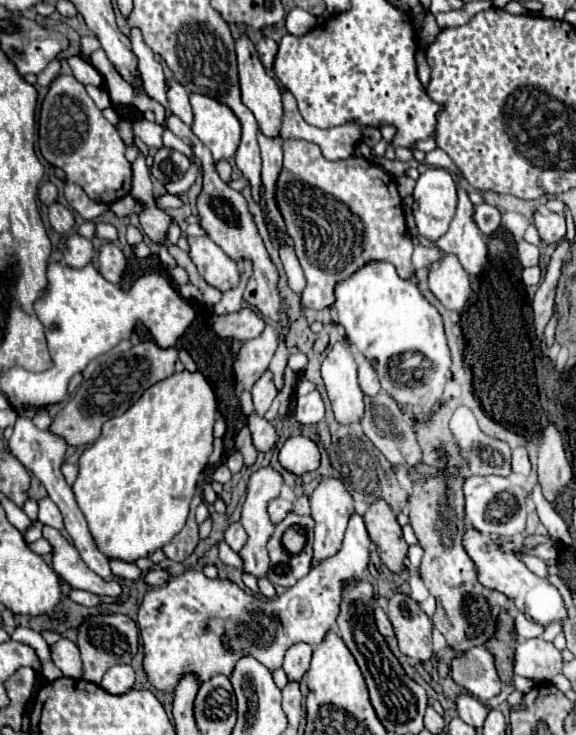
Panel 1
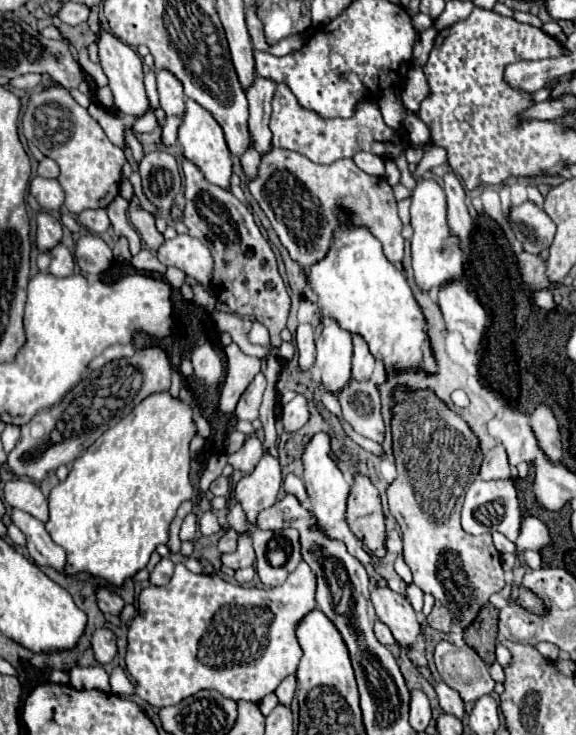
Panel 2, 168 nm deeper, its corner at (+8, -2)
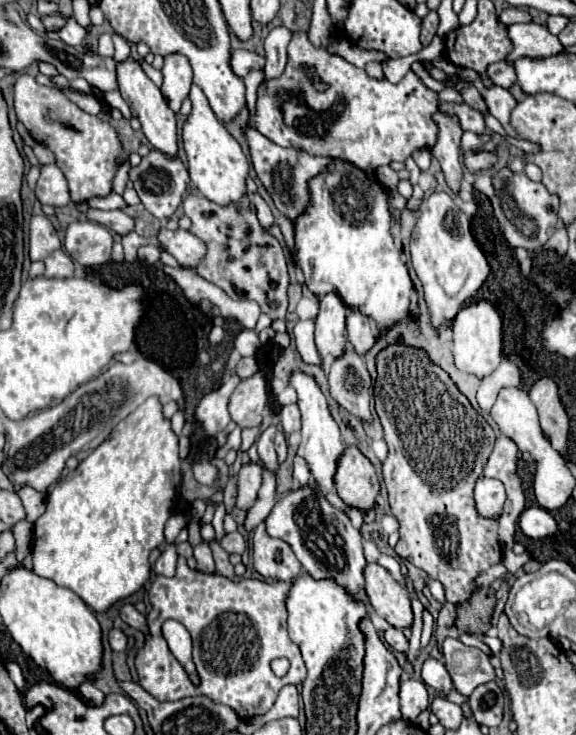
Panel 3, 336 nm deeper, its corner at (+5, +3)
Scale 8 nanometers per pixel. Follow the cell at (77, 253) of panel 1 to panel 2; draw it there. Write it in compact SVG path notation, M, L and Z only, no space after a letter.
M57 244L53 250L51 250L51 266L49 266L49 274L53 276L71 276L73 274L73 256L71 252L63 246L63 244Z

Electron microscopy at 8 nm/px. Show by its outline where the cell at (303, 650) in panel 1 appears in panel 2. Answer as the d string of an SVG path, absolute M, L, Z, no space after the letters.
M287 676L287 678L279 684L279 688L275 690L275 694L277 694L277 698L279 698L279 704L283 704L283 706L291 706L295 688L297 688L297 680L295 680L295 676Z

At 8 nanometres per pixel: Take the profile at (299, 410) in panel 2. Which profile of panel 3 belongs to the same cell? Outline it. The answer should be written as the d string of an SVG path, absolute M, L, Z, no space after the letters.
M286 405L282 407L280 411L280 421L282 421L282 427L284 427L284 433L290 435L292 431L298 431L302 427L302 415L300 415L300 409L296 405Z

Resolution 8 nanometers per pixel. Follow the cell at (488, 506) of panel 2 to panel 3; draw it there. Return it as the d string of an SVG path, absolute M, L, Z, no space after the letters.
M480 477L474 487L474 507L484 519L498 519L506 503L504 485L498 479Z

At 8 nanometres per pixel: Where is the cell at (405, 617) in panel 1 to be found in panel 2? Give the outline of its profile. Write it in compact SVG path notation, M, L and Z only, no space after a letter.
M375 586L371 590L371 602L379 620L391 628L397 644L403 648L411 646L419 636L421 626L417 622L415 610L405 600L405 596L393 592L387 586Z

